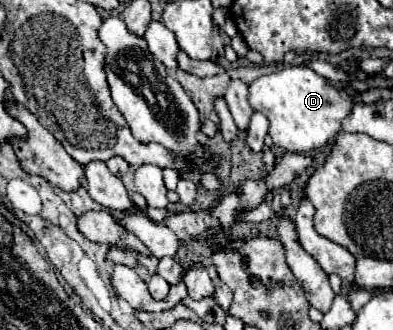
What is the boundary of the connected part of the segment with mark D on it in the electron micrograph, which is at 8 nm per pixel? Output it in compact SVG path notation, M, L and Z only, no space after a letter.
M286 66L284 70L256 78L248 88L250 106L270 120L268 134L274 146L288 152L308 152L324 146L340 132L342 118L352 110L352 102L348 102L340 90L332 90L326 78L308 66Z

